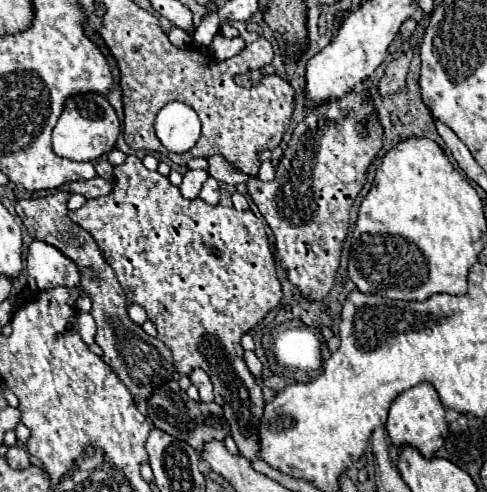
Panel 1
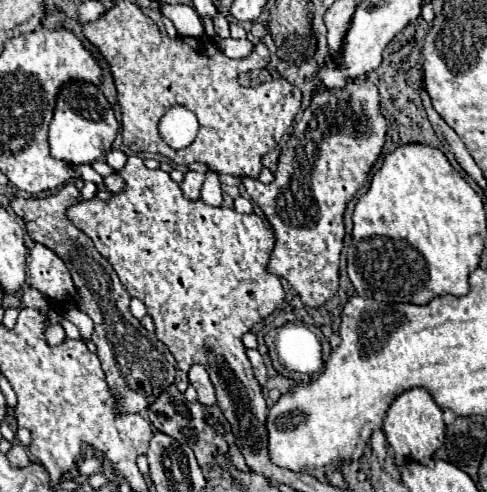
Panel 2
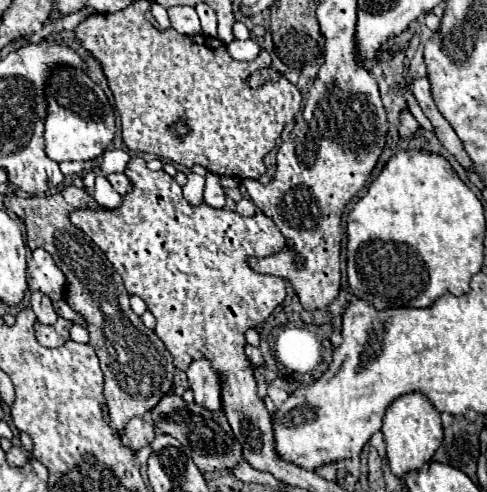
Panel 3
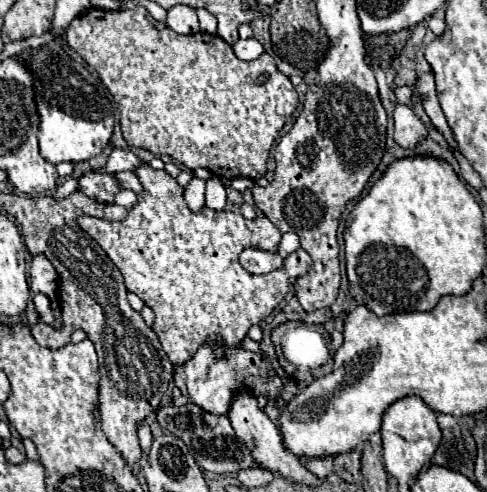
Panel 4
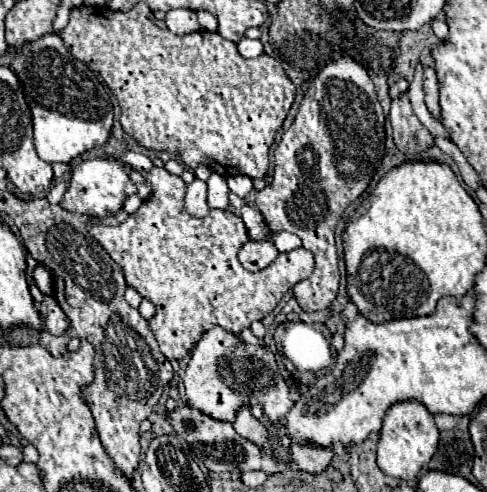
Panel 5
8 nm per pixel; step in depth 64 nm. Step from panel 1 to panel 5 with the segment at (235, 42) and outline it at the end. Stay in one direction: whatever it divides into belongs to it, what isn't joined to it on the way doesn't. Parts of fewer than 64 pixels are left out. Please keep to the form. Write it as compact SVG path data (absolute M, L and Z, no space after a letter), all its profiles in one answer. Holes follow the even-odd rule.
M242 38L238 42L238 52L242 58L256 58L260 54L264 54L262 42L260 40L250 40L250 38Z

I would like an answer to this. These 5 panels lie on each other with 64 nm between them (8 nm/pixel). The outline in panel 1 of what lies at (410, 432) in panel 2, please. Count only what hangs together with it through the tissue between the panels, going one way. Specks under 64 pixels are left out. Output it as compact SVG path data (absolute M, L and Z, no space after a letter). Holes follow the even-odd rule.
M422 382L406 392L402 392L390 406L388 422L386 422L388 436L396 448L402 444L412 444L420 450L426 458L432 458L434 452L444 444L448 436L448 422L446 422L446 408L440 402L436 388L430 382Z

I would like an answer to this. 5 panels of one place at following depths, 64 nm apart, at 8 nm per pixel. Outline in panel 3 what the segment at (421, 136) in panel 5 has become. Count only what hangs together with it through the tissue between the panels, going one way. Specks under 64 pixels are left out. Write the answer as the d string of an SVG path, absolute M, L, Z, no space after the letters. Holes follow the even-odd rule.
M405 110L400 115L399 132L402 138L410 138L417 132L417 120L414 117L409 116L409 111Z

